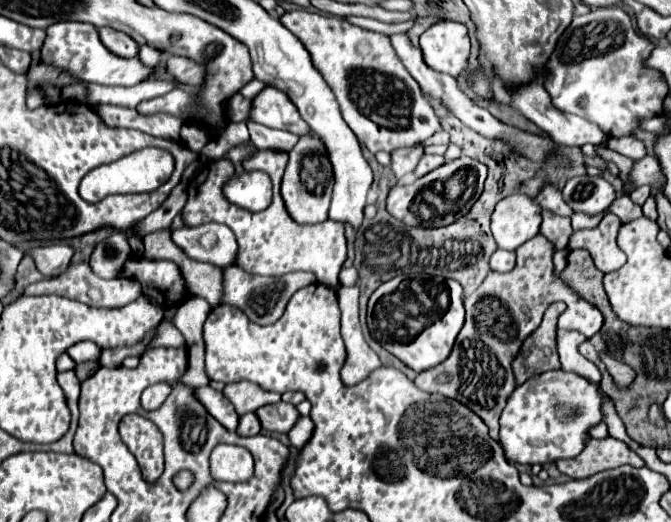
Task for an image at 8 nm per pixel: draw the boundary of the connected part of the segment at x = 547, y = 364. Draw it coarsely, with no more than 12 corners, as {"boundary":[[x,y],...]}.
{"boundary":[[563,302],[545,310],[541,326],[513,362],[517,384],[561,368],[555,330]]}

